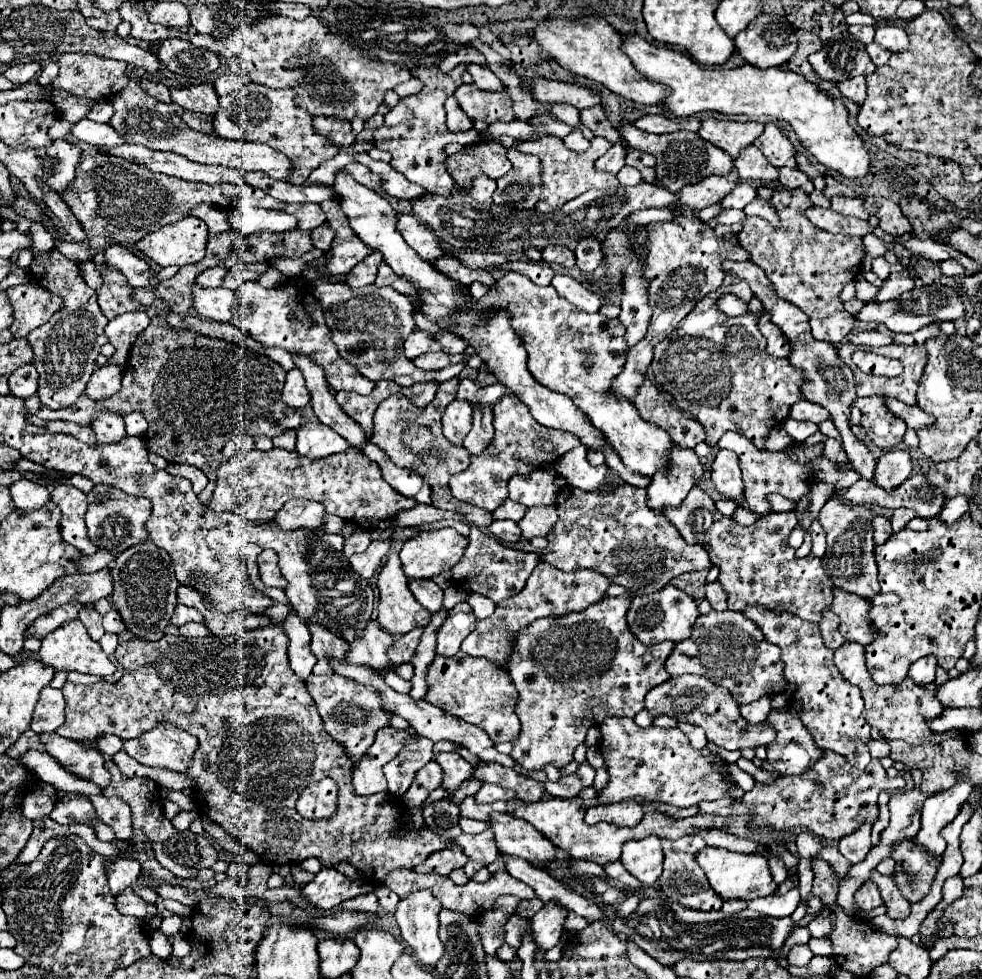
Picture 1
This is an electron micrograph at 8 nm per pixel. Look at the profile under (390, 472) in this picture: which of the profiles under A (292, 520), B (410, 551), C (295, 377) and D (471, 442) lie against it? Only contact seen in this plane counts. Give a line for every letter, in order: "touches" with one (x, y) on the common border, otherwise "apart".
A: apart
B: apart
C: apart
D: apart

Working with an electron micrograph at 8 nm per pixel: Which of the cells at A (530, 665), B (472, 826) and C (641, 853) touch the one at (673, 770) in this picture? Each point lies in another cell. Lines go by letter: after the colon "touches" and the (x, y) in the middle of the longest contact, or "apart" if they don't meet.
A: touches (616, 716)
B: apart
C: apart

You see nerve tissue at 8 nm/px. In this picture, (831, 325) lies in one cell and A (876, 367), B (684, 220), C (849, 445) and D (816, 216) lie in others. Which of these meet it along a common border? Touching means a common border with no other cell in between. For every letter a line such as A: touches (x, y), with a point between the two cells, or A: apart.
A: apart
B: touches (744, 249)
C: touches (791, 303)
D: touches (822, 228)

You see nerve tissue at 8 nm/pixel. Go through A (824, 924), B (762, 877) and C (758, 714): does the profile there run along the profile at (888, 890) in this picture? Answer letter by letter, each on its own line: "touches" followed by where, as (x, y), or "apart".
A: apart
B: apart
C: apart

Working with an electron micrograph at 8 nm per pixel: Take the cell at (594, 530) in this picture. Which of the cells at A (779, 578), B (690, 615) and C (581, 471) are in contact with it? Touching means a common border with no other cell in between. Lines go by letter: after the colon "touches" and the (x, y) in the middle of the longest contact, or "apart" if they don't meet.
A: touches (686, 540)
B: touches (652, 592)
C: touches (587, 490)

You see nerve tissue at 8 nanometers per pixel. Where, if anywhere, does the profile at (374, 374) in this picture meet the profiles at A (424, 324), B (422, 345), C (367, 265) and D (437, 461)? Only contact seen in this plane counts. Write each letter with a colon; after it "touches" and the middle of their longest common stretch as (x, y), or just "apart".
A: touches (413, 317)
B: touches (402, 346)
C: touches (356, 287)
D: touches (448, 380)

